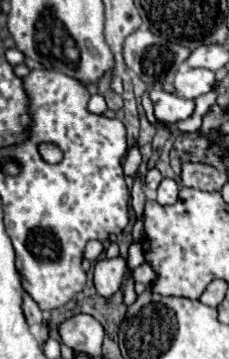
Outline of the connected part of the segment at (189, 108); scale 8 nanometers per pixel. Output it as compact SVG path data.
M152 89L150 99L154 103L154 113L160 123L178 123L182 119L188 119L194 111L194 101L186 101L162 89Z

